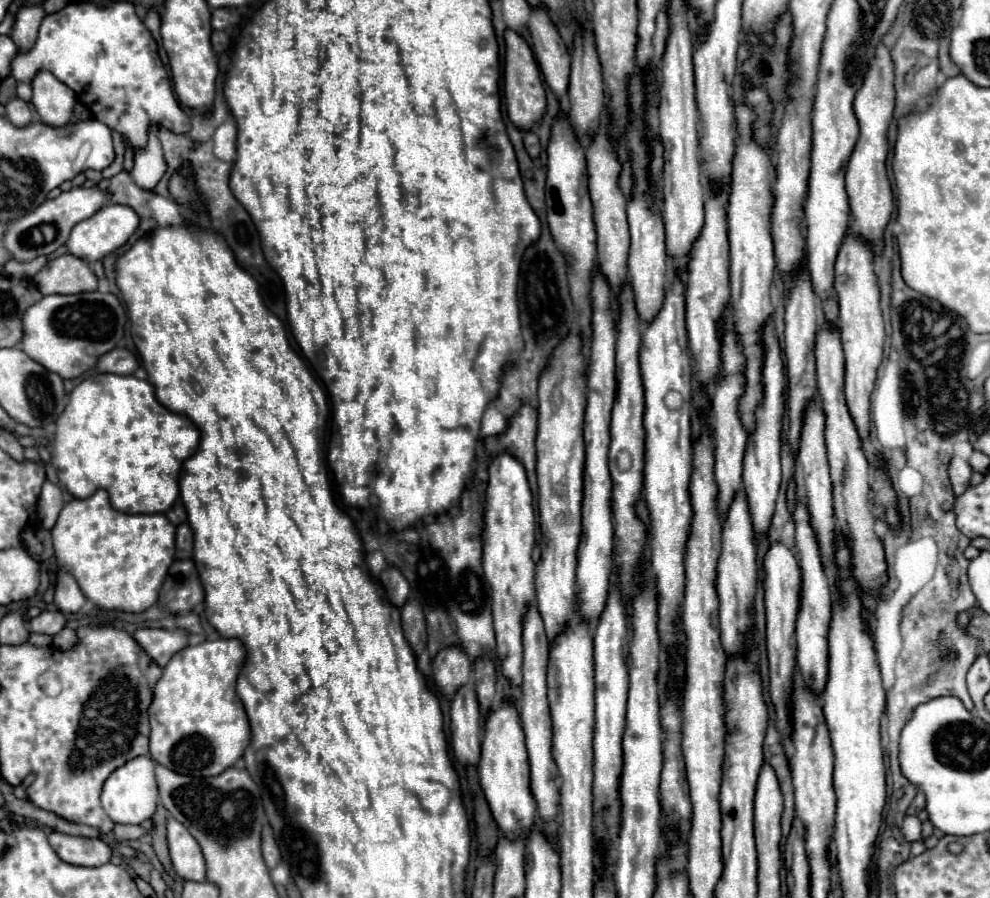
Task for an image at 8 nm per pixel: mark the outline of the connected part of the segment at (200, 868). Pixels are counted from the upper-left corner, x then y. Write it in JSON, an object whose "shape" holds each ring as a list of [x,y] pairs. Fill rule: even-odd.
{"shape":[[[177,819],[167,821],[167,843],[175,873],[185,881],[205,881],[205,859],[193,835]]]}

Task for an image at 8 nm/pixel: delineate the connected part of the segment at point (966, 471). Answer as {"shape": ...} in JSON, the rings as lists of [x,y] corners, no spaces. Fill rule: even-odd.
{"shape":[[[955,455],[949,465],[949,479],[951,479],[955,495],[961,495],[969,487],[971,475],[973,475],[973,467],[969,465],[969,461]]]}

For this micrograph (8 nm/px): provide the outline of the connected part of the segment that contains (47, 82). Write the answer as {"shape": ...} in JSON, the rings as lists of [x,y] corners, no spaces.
{"shape":[[[41,71],[33,79],[33,105],[41,121],[53,127],[67,125],[73,115],[73,107],[77,103],[77,95],[65,83],[55,79],[51,73]]]}

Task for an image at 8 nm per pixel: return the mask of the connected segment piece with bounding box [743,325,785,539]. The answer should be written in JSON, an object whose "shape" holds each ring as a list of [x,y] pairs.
{"shape":[[[773,325],[763,327],[763,345],[765,345],[765,361],[763,361],[763,403],[757,409],[757,429],[749,437],[745,461],[743,461],[743,491],[749,501],[749,515],[753,521],[755,539],[765,535],[771,525],[771,517],[775,511],[775,501],[781,485],[781,417],[783,417],[783,389],[785,389],[785,375],[783,375],[783,361],[781,349],[773,331]]]}

